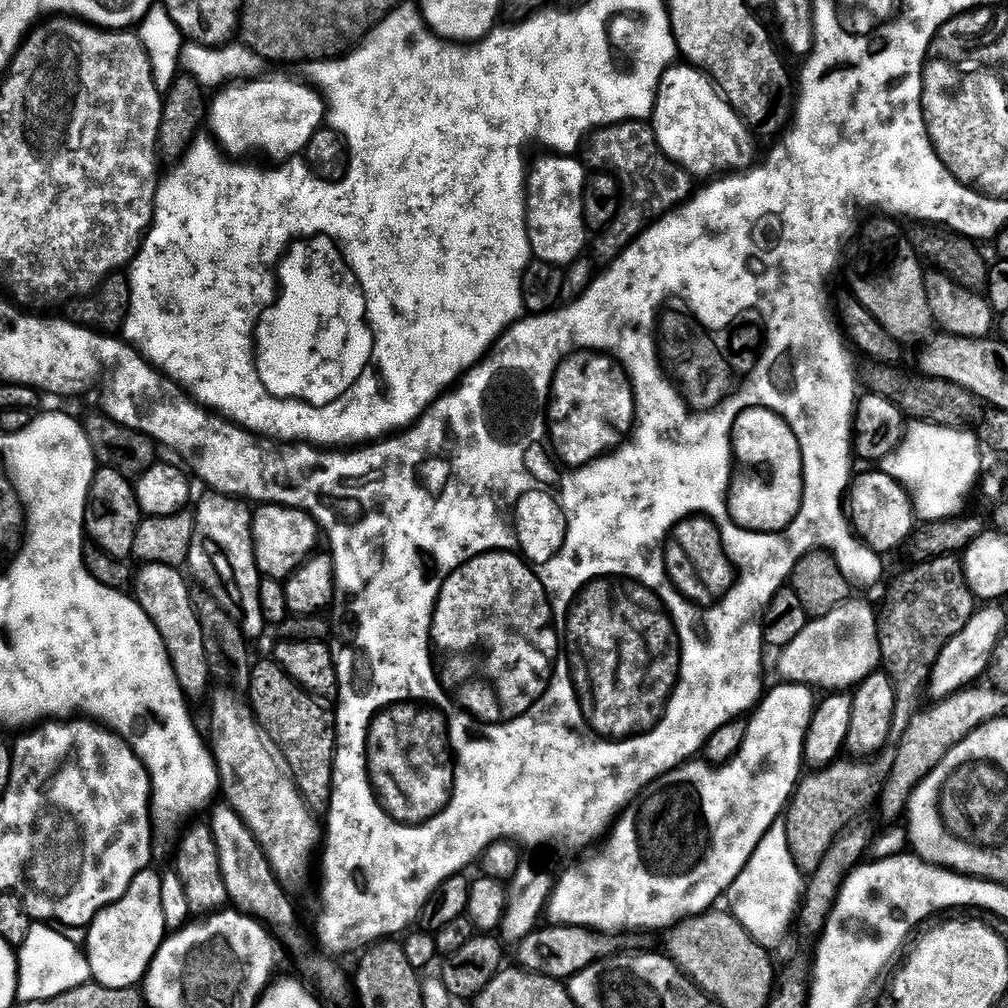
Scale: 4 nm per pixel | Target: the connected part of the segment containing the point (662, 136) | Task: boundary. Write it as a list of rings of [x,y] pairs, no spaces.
[[[673,66],[664,74],[663,91],[661,91],[654,113],[654,127],[656,137],[660,143],[660,149],[680,165],[685,172],[693,177],[710,176],[716,178],[721,174],[736,174],[741,170],[753,167],[752,159],[756,156],[756,144],[752,141],[753,129],[749,127],[743,116],[733,108],[715,84],[700,71],[691,66]]]

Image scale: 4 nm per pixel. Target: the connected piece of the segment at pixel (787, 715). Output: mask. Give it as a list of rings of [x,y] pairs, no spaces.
[[[784,682],[781,685],[781,688],[774,689],[769,696],[767,693],[761,699],[755,711],[751,713],[750,719],[747,721],[748,733],[746,734],[746,742],[742,744],[742,750],[733,760],[728,760],[727,763],[719,766],[713,766],[700,758],[693,758],[687,764],[679,764],[674,770],[670,770],[665,776],[660,776],[653,784],[649,784],[646,789],[647,795],[643,799],[624,809],[607,837],[607,840],[609,840],[604,852],[590,857],[585,864],[580,864],[570,869],[561,880],[559,878],[555,883],[551,892],[551,899],[546,907],[546,916],[547,918],[549,916],[549,921],[552,924],[569,924],[579,928],[593,928],[595,932],[610,932],[613,934],[636,934],[641,930],[648,933],[654,931],[655,928],[671,930],[677,924],[685,920],[691,920],[692,917],[700,916],[702,913],[709,911],[715,905],[712,903],[719,896],[721,899],[727,893],[728,888],[742,874],[743,868],[750,862],[750,858],[758,849],[758,844],[762,842],[763,836],[774,826],[776,820],[781,819],[785,815],[792,795],[796,793],[796,785],[800,783],[802,773],[806,768],[804,763],[804,743],[806,742],[806,734],[808,733],[808,727],[812,721],[814,711],[814,699],[812,700],[814,692],[807,684],[789,684]]]

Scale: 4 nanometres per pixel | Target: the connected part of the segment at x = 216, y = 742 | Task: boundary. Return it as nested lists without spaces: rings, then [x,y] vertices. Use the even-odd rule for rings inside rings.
[[[220,686],[220,689],[213,691],[210,696],[212,700],[212,740],[210,736],[210,747],[212,749],[213,756],[216,757],[216,768],[220,771],[220,792],[223,799],[230,805],[236,813],[242,818],[242,822],[246,822],[246,826],[254,834],[254,838],[262,846],[262,850],[266,854],[266,858],[270,862],[270,866],[274,870],[274,874],[280,879],[280,883],[284,885],[285,889],[293,890],[292,888],[304,888],[308,884],[308,879],[311,878],[312,872],[312,855],[317,855],[318,845],[322,840],[322,824],[318,821],[317,813],[313,812],[309,808],[307,802],[302,798],[302,794],[298,790],[296,785],[296,779],[292,777],[292,771],[288,769],[288,759],[284,757],[284,753],[280,751],[280,747],[268,737],[268,733],[264,731],[264,727],[256,721],[256,716],[252,712],[252,706],[248,703],[247,699],[243,695],[240,696],[236,692],[231,692],[231,687]]]

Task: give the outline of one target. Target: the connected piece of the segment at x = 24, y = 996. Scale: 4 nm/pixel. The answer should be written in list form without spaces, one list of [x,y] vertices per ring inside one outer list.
[[[48,922],[31,925],[23,944],[18,948],[20,969],[18,970],[18,990],[16,999],[20,1002],[38,1002],[59,996],[67,997],[78,986],[92,980],[88,957],[59,927]]]

